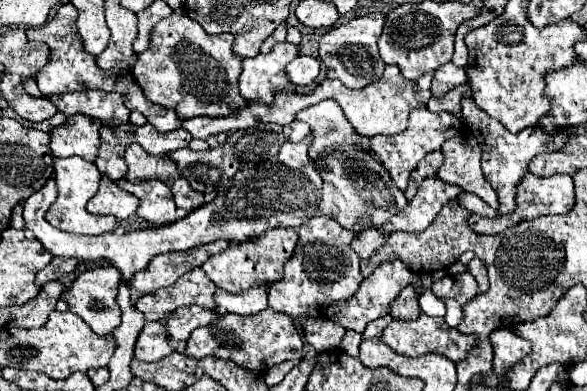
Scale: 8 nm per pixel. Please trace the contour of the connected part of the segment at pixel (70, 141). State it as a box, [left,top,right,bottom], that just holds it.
[49,116,101,162]

